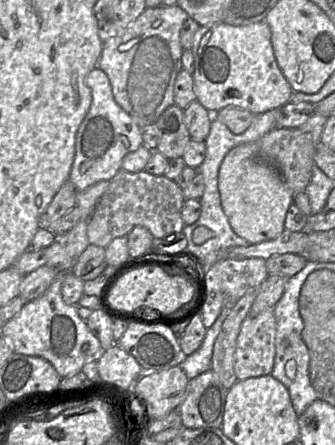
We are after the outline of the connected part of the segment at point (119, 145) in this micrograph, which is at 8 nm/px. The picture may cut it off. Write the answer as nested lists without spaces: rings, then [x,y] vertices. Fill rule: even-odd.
[[[96,67],[88,73],[86,84],[91,90],[92,102],[76,133],[74,160],[69,176],[69,181],[77,192],[81,192],[99,181],[110,181],[122,169],[124,157],[143,145],[142,129],[115,101],[107,74],[101,68]]]

